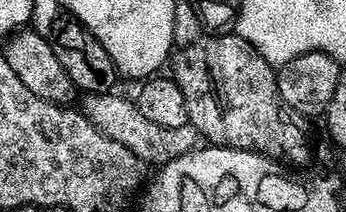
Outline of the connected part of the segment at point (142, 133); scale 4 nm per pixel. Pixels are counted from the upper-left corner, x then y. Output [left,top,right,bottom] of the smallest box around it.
[82,93,201,167]

